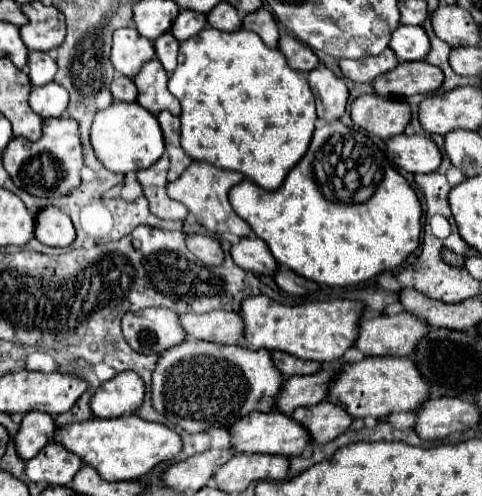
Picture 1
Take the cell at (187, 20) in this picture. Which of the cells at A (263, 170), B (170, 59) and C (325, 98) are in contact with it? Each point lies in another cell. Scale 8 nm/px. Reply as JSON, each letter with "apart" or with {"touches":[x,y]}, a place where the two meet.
{"A":{"touches":[193,35]},"B":{"touches":[174,36]},"C":"apart"}

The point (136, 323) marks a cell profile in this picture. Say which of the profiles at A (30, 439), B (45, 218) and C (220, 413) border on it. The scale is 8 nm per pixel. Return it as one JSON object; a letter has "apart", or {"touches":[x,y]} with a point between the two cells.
{"A":"apart","B":"apart","C":{"touches":[174,345]}}

